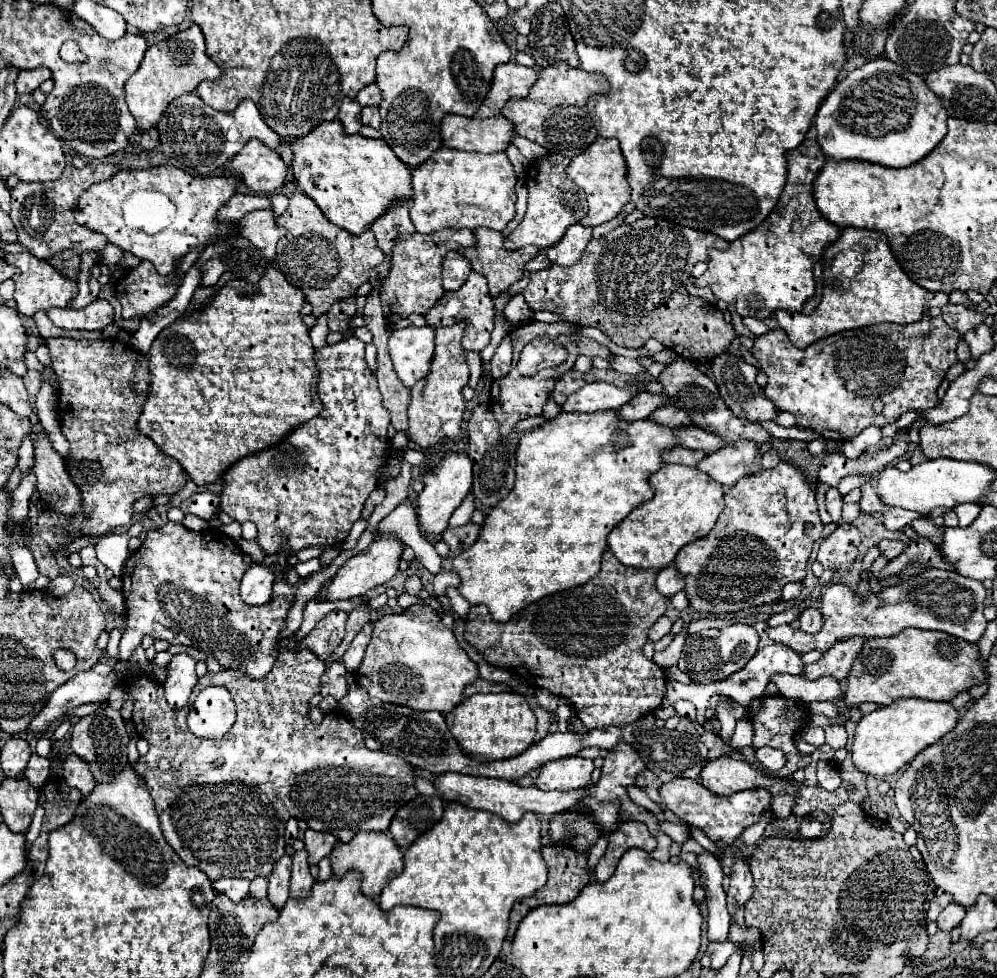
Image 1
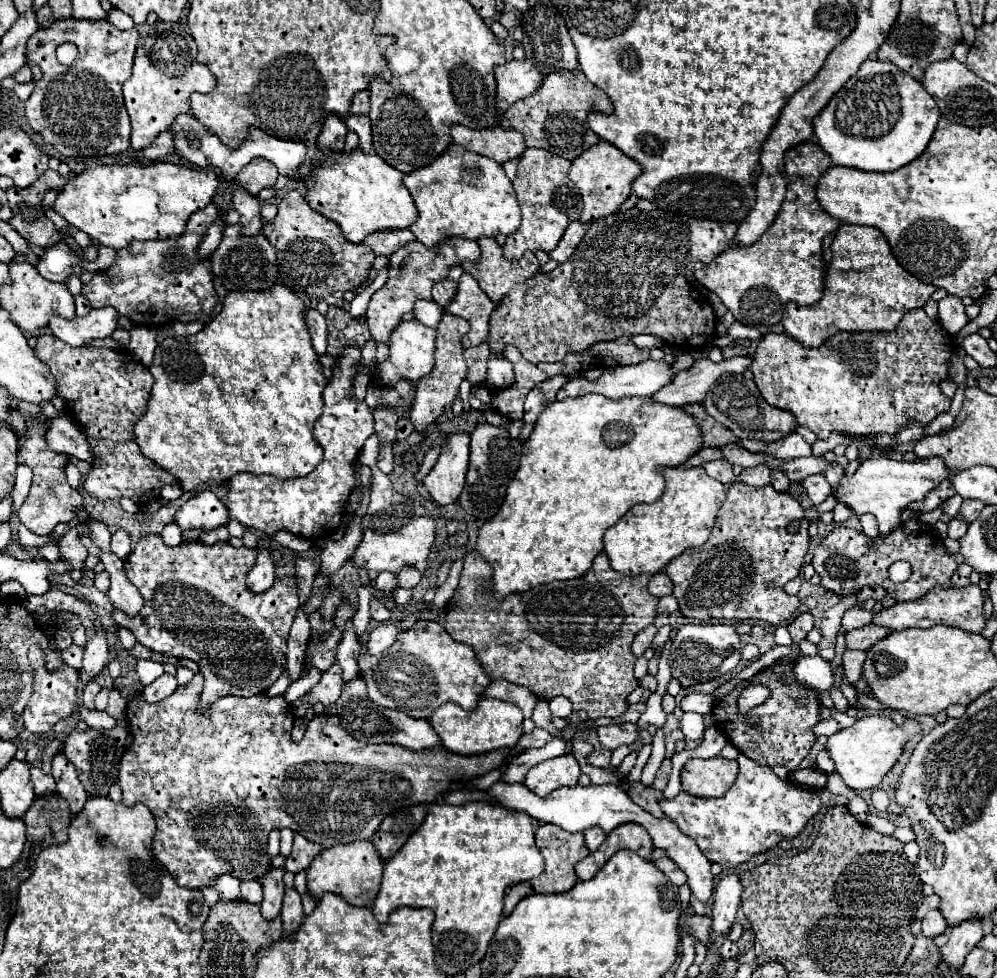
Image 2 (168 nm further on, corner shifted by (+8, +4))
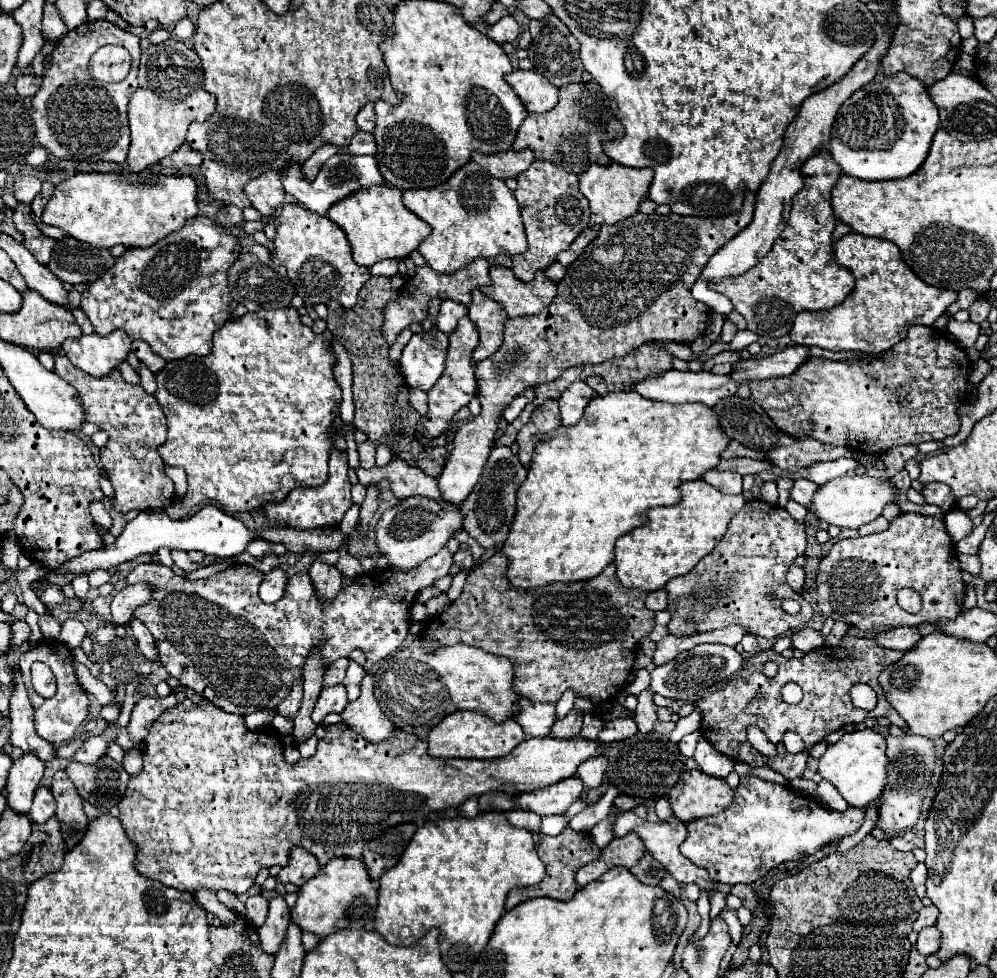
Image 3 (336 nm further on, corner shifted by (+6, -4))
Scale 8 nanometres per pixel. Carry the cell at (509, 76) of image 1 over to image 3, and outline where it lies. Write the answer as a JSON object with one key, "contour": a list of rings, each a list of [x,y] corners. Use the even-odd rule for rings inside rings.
{"contour":[[[513,70],[505,80],[527,112],[547,112],[557,104],[557,88],[535,70]]]}

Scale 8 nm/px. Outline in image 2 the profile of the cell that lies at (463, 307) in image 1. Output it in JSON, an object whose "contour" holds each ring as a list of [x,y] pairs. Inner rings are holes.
{"contour":[[[467,272],[459,280],[459,290],[455,300],[445,308],[451,314],[465,318],[471,326],[469,334],[463,336],[463,346],[479,346],[487,340],[489,334],[489,316],[495,310],[495,302],[487,298],[487,294],[479,288],[477,280],[471,278]]]}

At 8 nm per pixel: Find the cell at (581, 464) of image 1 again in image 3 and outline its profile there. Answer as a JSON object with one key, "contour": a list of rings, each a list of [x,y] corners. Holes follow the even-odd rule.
{"contour":[[[609,392],[605,396],[595,396],[587,408],[583,418],[575,426],[561,426],[553,433],[545,435],[541,442],[537,442],[537,448],[531,456],[531,468],[527,470],[527,478],[517,490],[517,512],[509,530],[509,536],[503,544],[499,544],[499,552],[503,552],[509,560],[507,566],[507,578],[513,588],[541,588],[543,584],[553,584],[553,582],[579,582],[579,580],[589,580],[597,576],[611,560],[613,560],[613,546],[615,540],[621,534],[627,534],[635,526],[639,526],[645,520],[645,510],[655,508],[655,506],[673,506],[681,500],[679,494],[679,484],[685,480],[699,480],[707,470],[715,468],[717,462],[721,460],[721,452],[729,444],[729,438],[721,432],[717,416],[713,416],[709,406],[705,404],[669,404],[669,402],[653,402],[647,398],[641,398],[637,392]]]}

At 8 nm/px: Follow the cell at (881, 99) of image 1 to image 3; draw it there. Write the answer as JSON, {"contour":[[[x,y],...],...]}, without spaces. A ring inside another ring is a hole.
{"contour":[[[877,74],[839,108],[829,152],[847,176],[859,180],[907,178],[925,162],[937,128],[939,110],[917,78]]]}

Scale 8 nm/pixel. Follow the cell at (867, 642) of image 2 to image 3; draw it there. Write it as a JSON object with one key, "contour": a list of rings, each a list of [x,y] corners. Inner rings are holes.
{"contour":[[[901,626],[901,628],[893,628],[893,630],[887,630],[887,632],[881,632],[881,634],[875,634],[875,642],[881,644],[883,648],[889,648],[889,650],[901,650],[901,652],[907,652],[913,648],[913,644],[917,644],[921,638],[919,630],[917,628],[911,628],[911,626]]]}

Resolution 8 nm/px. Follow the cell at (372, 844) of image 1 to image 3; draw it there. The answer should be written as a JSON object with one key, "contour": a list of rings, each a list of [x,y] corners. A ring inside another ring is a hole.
{"contour":[[[333,858],[329,864],[325,864],[325,868],[321,868],[317,872],[317,876],[309,878],[307,884],[299,888],[297,904],[291,910],[291,920],[301,930],[309,930],[317,936],[327,936],[327,934],[333,934],[335,930],[341,930],[341,928],[365,928],[365,924],[373,918],[375,908],[377,908],[377,888],[373,886],[373,880],[371,880],[363,860],[359,860],[359,858]]]}

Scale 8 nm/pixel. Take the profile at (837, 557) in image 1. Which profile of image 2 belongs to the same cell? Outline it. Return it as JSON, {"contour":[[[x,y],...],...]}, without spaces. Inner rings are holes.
{"contour":[[[905,520],[896,530],[891,530],[885,536],[869,538],[863,532],[837,526],[833,528],[823,542],[815,548],[811,562],[821,576],[821,586],[837,596],[847,596],[861,590],[867,584],[883,586],[885,592],[895,602],[911,602],[923,598],[933,588],[949,588],[949,578],[957,570],[957,560],[945,548],[943,540],[937,536],[935,528],[923,524],[921,520]],[[897,560],[905,560],[911,564],[911,578],[903,584],[893,584],[889,580],[889,566]]]}

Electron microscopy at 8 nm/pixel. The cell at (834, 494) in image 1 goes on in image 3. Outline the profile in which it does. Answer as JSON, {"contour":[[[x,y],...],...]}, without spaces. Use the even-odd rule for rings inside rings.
{"contour":[[[799,478],[799,480],[795,480],[795,484],[793,484],[793,488],[791,488],[791,498],[793,498],[795,502],[803,504],[805,508],[809,508],[809,504],[813,502],[813,496],[815,496],[817,488],[819,488],[819,486],[813,484],[811,480]]]}

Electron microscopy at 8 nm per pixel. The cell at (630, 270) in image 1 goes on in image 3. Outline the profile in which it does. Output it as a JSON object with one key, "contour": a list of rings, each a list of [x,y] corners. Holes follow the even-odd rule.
{"contour":[[[747,192],[743,210],[725,218],[695,218],[679,214],[661,216],[657,212],[637,212],[613,226],[601,226],[599,236],[567,268],[563,280],[557,282],[557,296],[553,298],[549,308],[533,316],[507,318],[503,344],[493,356],[477,364],[475,376],[479,382],[481,414],[475,416],[471,422],[465,422],[453,438],[453,448],[437,478],[443,500],[459,506],[469,496],[485,468],[503,406],[507,406],[523,388],[533,388],[537,384],[557,380],[567,368],[577,364],[601,364],[605,360],[625,356],[647,340],[675,340],[691,344],[693,340],[703,336],[707,330],[709,308],[691,296],[691,286],[699,278],[709,258],[751,222],[753,204],[755,194]]]}

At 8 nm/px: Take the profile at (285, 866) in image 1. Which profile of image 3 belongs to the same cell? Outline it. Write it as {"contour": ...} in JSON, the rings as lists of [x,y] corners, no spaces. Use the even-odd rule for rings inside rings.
{"contour":[[[275,892],[269,900],[269,914],[265,924],[259,928],[259,936],[261,936],[261,946],[265,952],[277,952],[285,932],[287,932],[287,924],[289,924],[289,906],[285,904],[285,898]]]}

